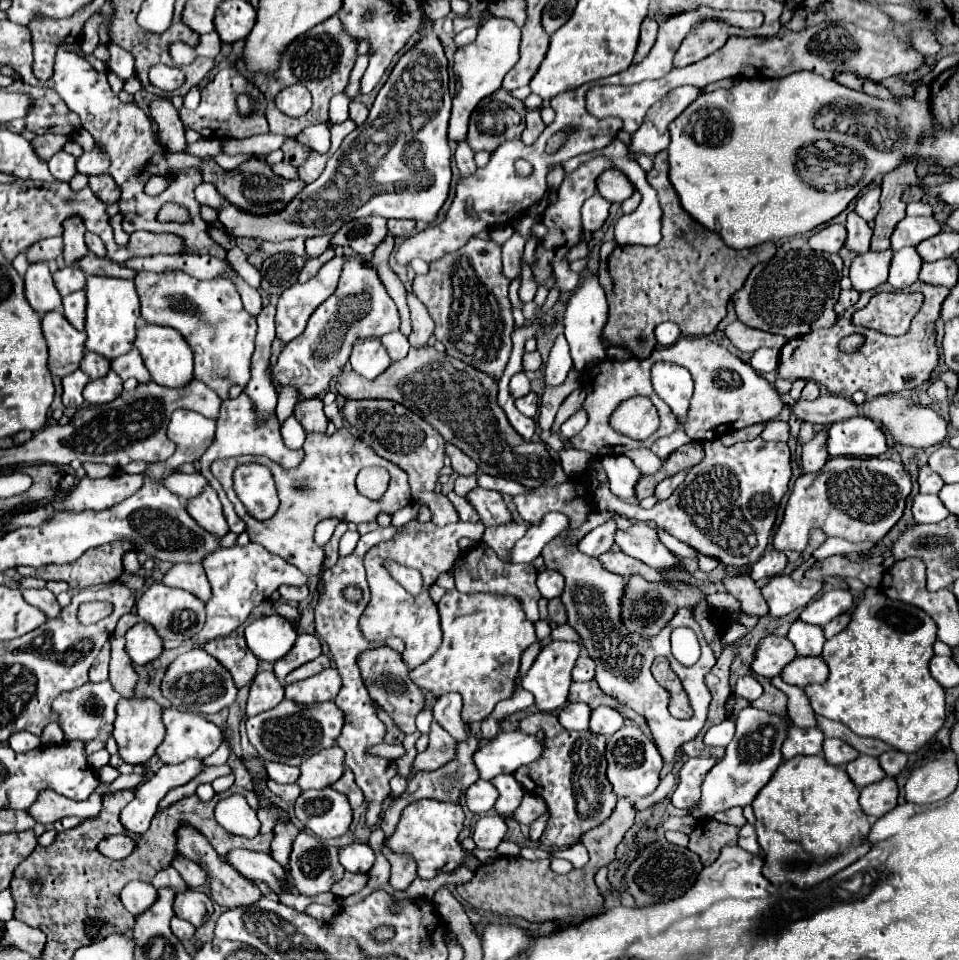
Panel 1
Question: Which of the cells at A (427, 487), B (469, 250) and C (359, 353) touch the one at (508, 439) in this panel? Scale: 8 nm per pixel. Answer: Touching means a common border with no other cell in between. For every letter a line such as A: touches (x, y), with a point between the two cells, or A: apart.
A: touches (407, 409)
B: touches (472, 366)
C: touches (371, 379)

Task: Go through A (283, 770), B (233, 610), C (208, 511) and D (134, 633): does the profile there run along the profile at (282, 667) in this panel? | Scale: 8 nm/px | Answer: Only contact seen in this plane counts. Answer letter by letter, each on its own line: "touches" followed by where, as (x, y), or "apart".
A: apart
B: apart
C: apart
D: apart

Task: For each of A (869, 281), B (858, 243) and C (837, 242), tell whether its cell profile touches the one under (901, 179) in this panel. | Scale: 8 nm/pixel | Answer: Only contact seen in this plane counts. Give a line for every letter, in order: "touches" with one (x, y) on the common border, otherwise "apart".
A: touches (879, 251)
B: touches (870, 239)
C: apart

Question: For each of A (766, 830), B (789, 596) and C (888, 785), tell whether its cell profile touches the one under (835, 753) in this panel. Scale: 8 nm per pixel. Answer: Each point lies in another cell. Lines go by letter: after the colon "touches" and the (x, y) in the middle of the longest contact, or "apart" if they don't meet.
A: touches (831, 763)
B: apart
C: apart

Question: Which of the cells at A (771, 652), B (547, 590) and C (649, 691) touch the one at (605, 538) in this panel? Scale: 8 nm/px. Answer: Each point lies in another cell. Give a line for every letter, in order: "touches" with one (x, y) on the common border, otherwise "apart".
A: apart
B: apart
C: touches (585, 553)

